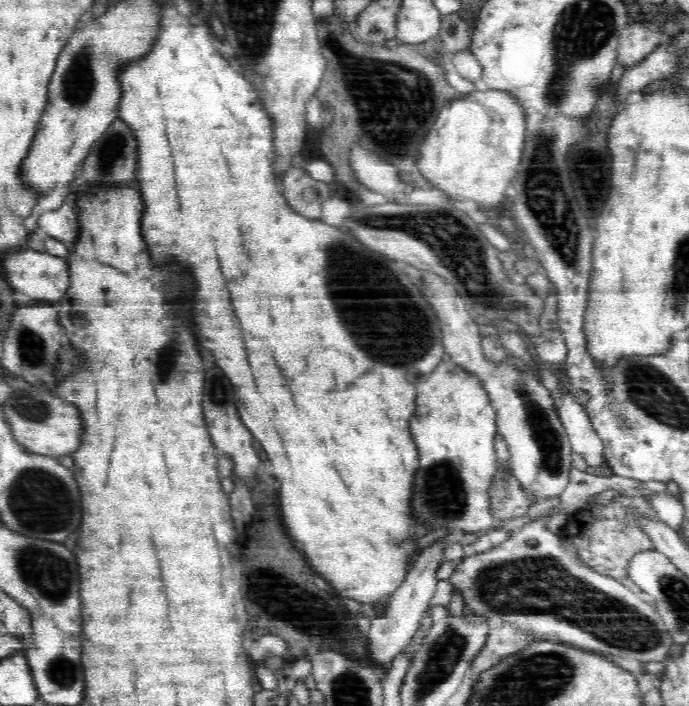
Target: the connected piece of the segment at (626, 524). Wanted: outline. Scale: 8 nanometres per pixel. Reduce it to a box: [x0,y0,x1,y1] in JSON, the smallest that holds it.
[559,496,661,605]

